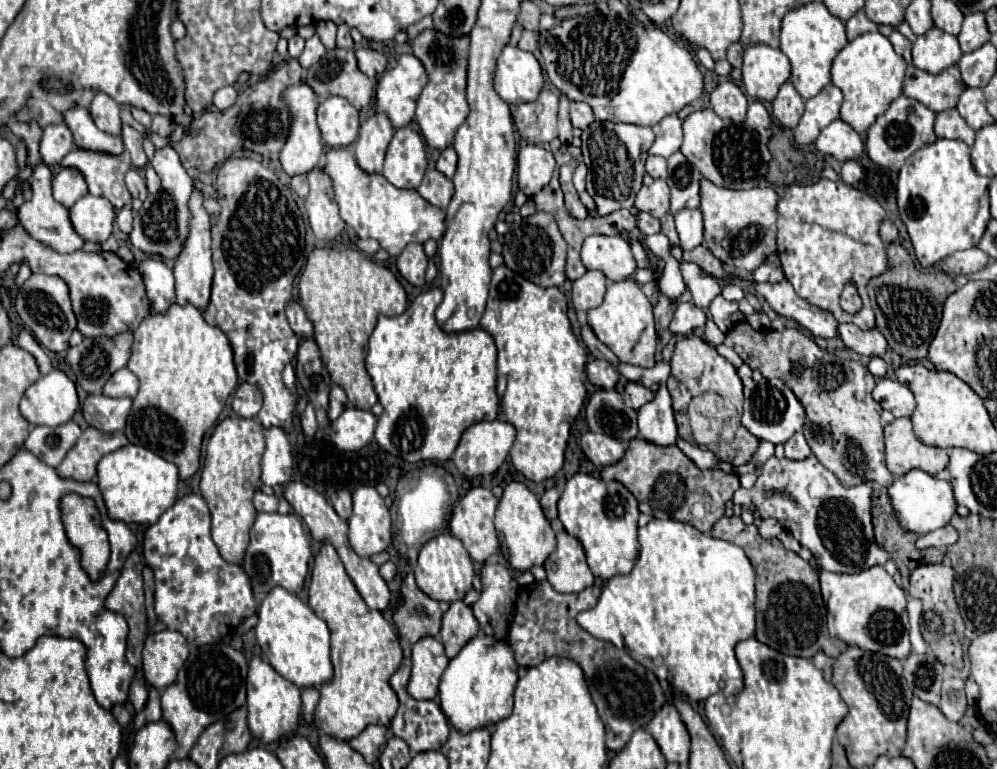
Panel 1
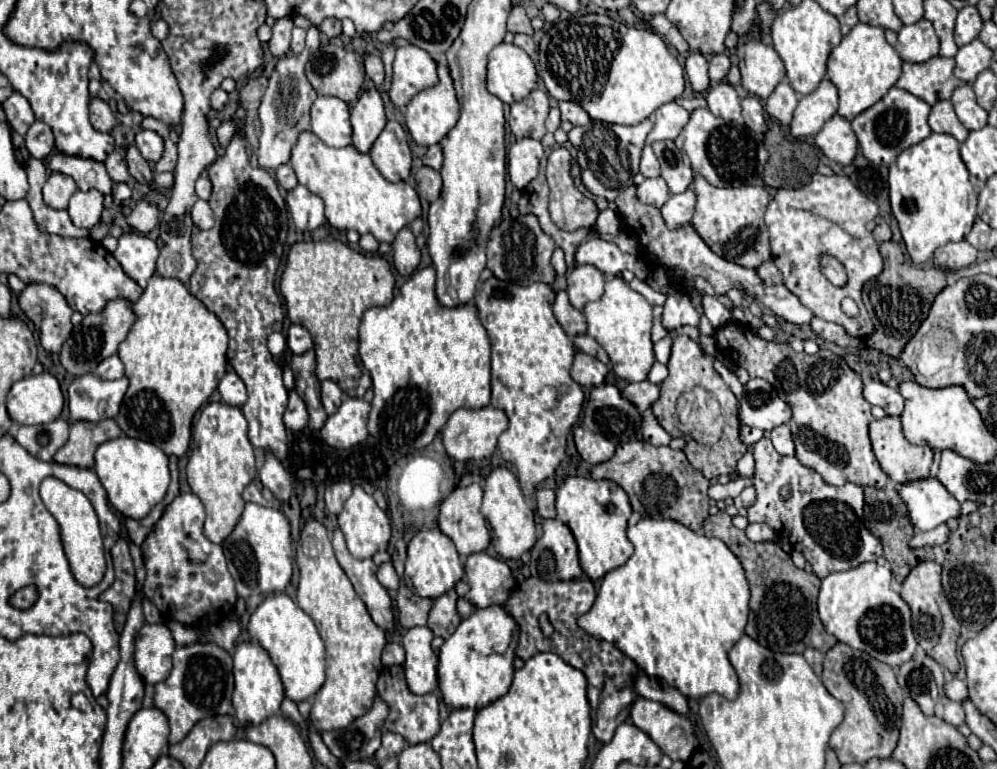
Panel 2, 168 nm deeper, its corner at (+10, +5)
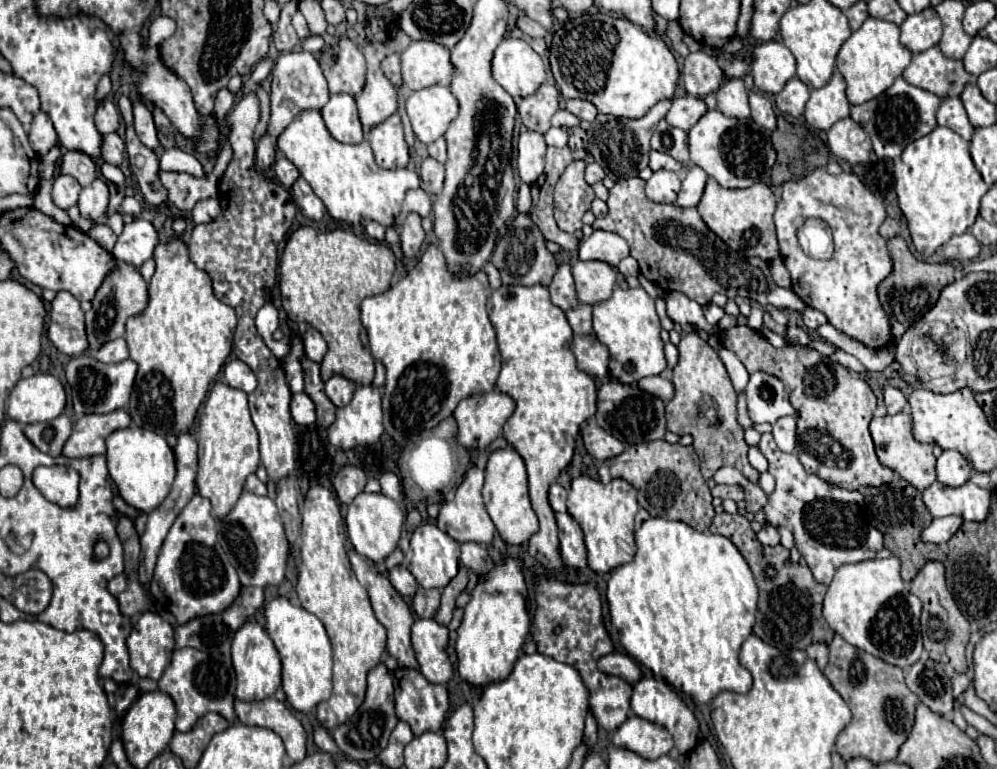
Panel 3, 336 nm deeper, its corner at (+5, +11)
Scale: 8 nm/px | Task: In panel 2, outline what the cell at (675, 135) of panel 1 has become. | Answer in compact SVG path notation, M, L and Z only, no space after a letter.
M667 103L663 107L659 107L655 113L653 113L653 129L647 137L649 143L653 141L665 141L665 139L675 139L681 129L687 125L691 113L687 109L683 109L681 105L677 103Z

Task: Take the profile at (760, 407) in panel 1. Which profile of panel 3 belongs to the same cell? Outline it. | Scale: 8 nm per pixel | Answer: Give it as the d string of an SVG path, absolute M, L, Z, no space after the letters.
M752 373L746 385L748 415L752 423L774 423L784 415L792 415L794 407L788 401L780 379L768 373Z

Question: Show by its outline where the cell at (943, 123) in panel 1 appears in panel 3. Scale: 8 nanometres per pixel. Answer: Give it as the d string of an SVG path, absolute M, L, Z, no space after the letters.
M946 97L946 99L942 99L942 105L940 105L936 117L938 117L938 125L956 131L966 141L972 139L974 127L970 125L970 121L966 117L966 109L962 109L960 97Z

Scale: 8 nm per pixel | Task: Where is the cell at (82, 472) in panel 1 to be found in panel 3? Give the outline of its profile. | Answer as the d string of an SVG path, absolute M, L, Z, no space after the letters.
M124 409L106 415L84 415L74 423L74 431L64 445L62 455L70 459L104 455L104 439L118 429L126 429L130 425L130 415Z

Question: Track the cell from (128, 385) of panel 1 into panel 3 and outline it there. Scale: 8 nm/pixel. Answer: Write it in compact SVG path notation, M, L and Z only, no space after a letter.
M120 337L120 339L114 339L106 345L100 347L100 351L96 353L96 359L102 361L102 363L118 363L118 361L126 361L128 359L128 347L126 347L126 341Z

